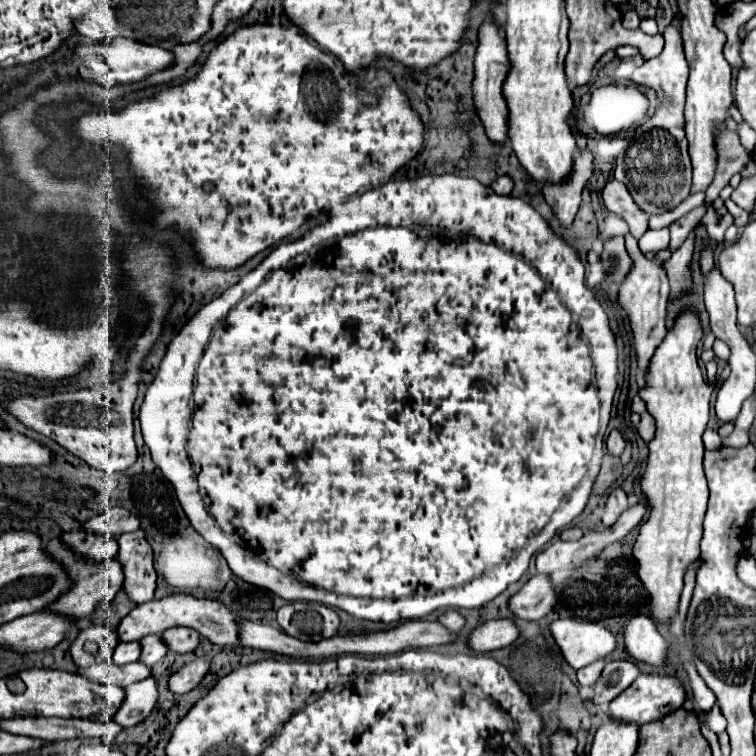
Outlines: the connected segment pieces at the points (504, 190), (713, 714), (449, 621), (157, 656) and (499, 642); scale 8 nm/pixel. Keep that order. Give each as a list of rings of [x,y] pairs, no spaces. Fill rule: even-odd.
[[[508,175],[498,177],[498,179],[492,183],[492,189],[494,189],[496,193],[500,193],[500,195],[508,195],[508,193],[514,189],[514,181],[512,181],[512,177],[508,177]]]
[[[716,705],[716,707],[712,707],[712,709],[710,709],[710,713],[706,713],[704,717],[706,717],[706,721],[708,721],[708,725],[710,725],[710,729],[712,729],[712,731],[722,733],[722,731],[726,729],[726,719],[724,719],[724,715],[722,715],[722,711],[720,711],[720,707],[718,707],[718,705]]]
[[[448,611],[448,613],[440,615],[440,617],[438,617],[438,621],[440,621],[444,627],[448,627],[450,631],[460,631],[460,629],[466,625],[464,615],[462,615],[462,613],[458,613],[458,611]]]
[[[148,635],[142,639],[142,655],[140,655],[140,661],[148,667],[152,667],[154,663],[158,663],[164,655],[168,653],[168,647],[166,643],[162,641],[160,635]]]
[[[498,619],[498,621],[486,621],[484,625],[476,627],[474,633],[470,635],[468,645],[474,651],[486,653],[486,651],[494,651],[494,649],[500,649],[500,647],[508,647],[518,637],[520,637],[520,629],[516,627],[514,621]]]

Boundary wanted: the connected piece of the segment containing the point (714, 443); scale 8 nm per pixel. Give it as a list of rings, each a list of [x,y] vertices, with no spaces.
[[[707,428],[702,438],[703,438],[705,449],[707,450],[718,449],[722,445],[722,439],[719,436],[717,430],[715,429]]]

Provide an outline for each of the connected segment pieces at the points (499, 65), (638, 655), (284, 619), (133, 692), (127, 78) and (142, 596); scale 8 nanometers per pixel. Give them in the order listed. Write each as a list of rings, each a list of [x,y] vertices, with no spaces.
[[[492,15],[482,23],[478,39],[480,39],[480,45],[476,49],[474,101],[476,101],[478,115],[482,119],[482,125],[486,129],[486,135],[492,141],[504,143],[506,141],[506,133],[508,133],[508,107],[506,107],[506,101],[504,101],[504,95],[502,95],[502,83],[506,79],[510,63],[508,63],[508,53],[506,53],[506,41],[500,37],[498,27],[492,21]]]
[[[634,617],[626,623],[626,651],[636,661],[644,661],[650,665],[662,665],[666,661],[668,643],[656,631],[654,623],[648,617]]]
[[[294,601],[278,611],[278,625],[290,637],[302,641],[330,639],[338,633],[340,619],[332,607],[308,601]]]
[[[148,677],[132,687],[126,687],[126,699],[114,717],[122,727],[134,727],[142,723],[156,707],[158,701],[158,683],[154,677]]]
[[[116,37],[114,41],[98,43],[98,45],[80,45],[76,49],[76,55],[84,59],[86,67],[94,71],[96,81],[104,87],[114,87],[116,83],[136,83],[136,81],[142,81],[148,75],[160,73],[176,63],[176,59],[170,51],[156,47],[156,45],[144,45],[140,41],[126,39],[126,37]]]
[[[134,531],[118,537],[118,561],[124,567],[124,591],[134,603],[146,603],[154,599],[156,571],[152,565],[152,547],[146,533]]]

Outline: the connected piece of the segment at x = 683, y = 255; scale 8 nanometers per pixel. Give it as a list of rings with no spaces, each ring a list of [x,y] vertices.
[[[690,233],[688,239],[684,241],[684,245],[680,245],[672,257],[664,263],[666,271],[668,271],[668,279],[670,279],[670,299],[686,293],[688,285],[690,285],[690,261],[692,261],[692,251],[694,251],[694,235]]]

